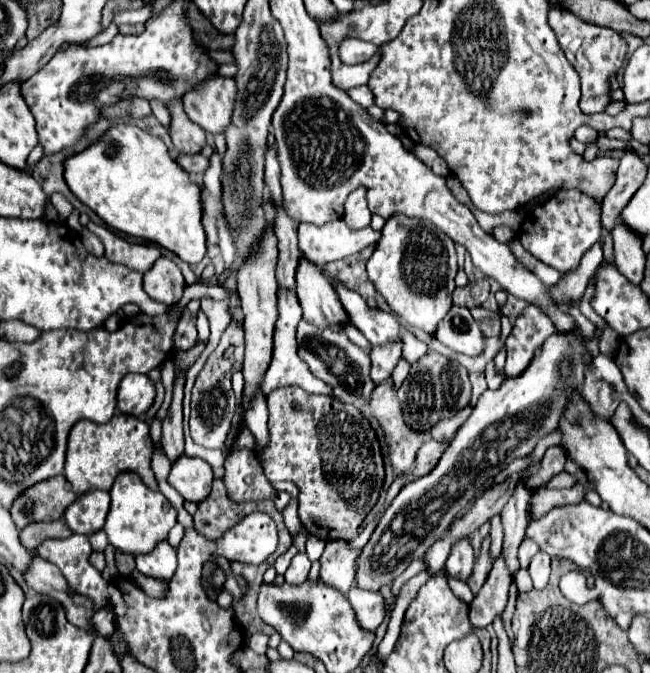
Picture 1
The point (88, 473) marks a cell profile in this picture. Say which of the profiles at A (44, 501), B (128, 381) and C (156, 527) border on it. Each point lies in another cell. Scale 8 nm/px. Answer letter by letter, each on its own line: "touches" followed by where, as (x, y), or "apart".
A: touches (70, 485)
B: touches (129, 414)
C: touches (139, 479)

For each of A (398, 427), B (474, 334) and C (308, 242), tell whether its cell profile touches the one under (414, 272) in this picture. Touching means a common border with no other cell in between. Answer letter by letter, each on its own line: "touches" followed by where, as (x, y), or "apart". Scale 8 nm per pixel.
A: apart
B: touches (440, 320)
C: touches (380, 238)

